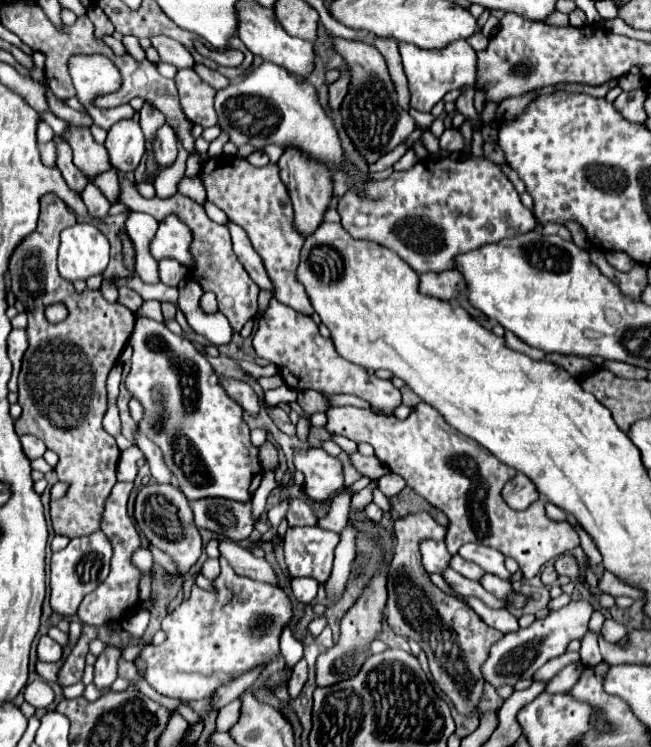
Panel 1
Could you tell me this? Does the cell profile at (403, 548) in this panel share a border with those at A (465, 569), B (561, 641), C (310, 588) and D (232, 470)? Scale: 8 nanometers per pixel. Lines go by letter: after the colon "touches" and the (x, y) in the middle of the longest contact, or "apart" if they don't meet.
A: apart
B: touches (487, 659)
C: apart
D: apart

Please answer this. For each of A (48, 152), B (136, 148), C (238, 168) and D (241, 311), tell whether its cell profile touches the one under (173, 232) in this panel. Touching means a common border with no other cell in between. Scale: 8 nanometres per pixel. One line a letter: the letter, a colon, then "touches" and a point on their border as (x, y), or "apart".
A: apart
B: apart
C: apart
D: touches (187, 227)

